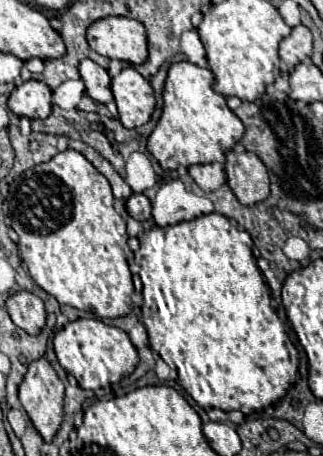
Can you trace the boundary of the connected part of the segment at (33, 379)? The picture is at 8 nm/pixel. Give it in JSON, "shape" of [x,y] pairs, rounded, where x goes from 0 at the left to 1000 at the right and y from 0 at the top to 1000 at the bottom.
{"shape":[[[136,781],[87,798],[87,816],[56,846],[56,868],[105,939],[136,965],[161,965],[198,912],[198,842]]]}

